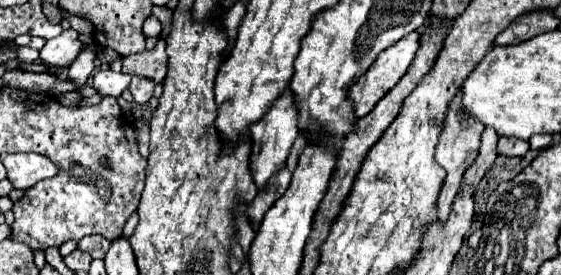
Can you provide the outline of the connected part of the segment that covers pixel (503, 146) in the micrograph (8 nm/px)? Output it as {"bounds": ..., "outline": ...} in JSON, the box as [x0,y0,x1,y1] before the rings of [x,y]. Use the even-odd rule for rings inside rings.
{"bounds":[498,138,528,156],"outline":[[[500,138],[498,140],[498,154],[504,156],[524,156],[528,152],[528,142],[520,142],[518,138]]]}

